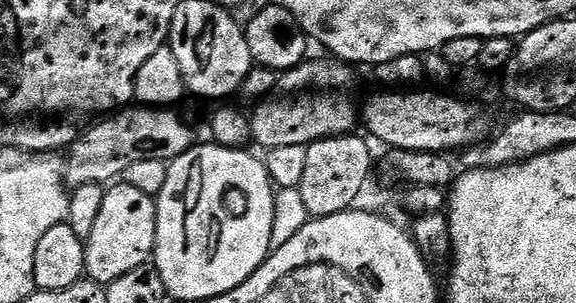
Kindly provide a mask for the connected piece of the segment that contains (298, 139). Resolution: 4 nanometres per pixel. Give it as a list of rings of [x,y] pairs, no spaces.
[[[307,59],[302,62],[302,64],[297,65],[294,69],[289,69],[286,73],[281,74],[278,79],[278,85],[274,89],[273,93],[269,94],[261,102],[262,105],[259,107],[255,113],[252,113],[250,117],[250,136],[252,138],[253,144],[256,146],[263,145],[263,150],[269,151],[275,149],[276,147],[296,147],[297,145],[308,146],[314,141],[319,141],[320,139],[328,139],[329,137],[345,137],[347,135],[353,134],[355,132],[354,124],[357,126],[360,121],[360,101],[354,98],[354,73],[355,70],[351,68],[349,64],[339,63],[334,59],[326,59],[330,61],[313,61],[313,59]]]

